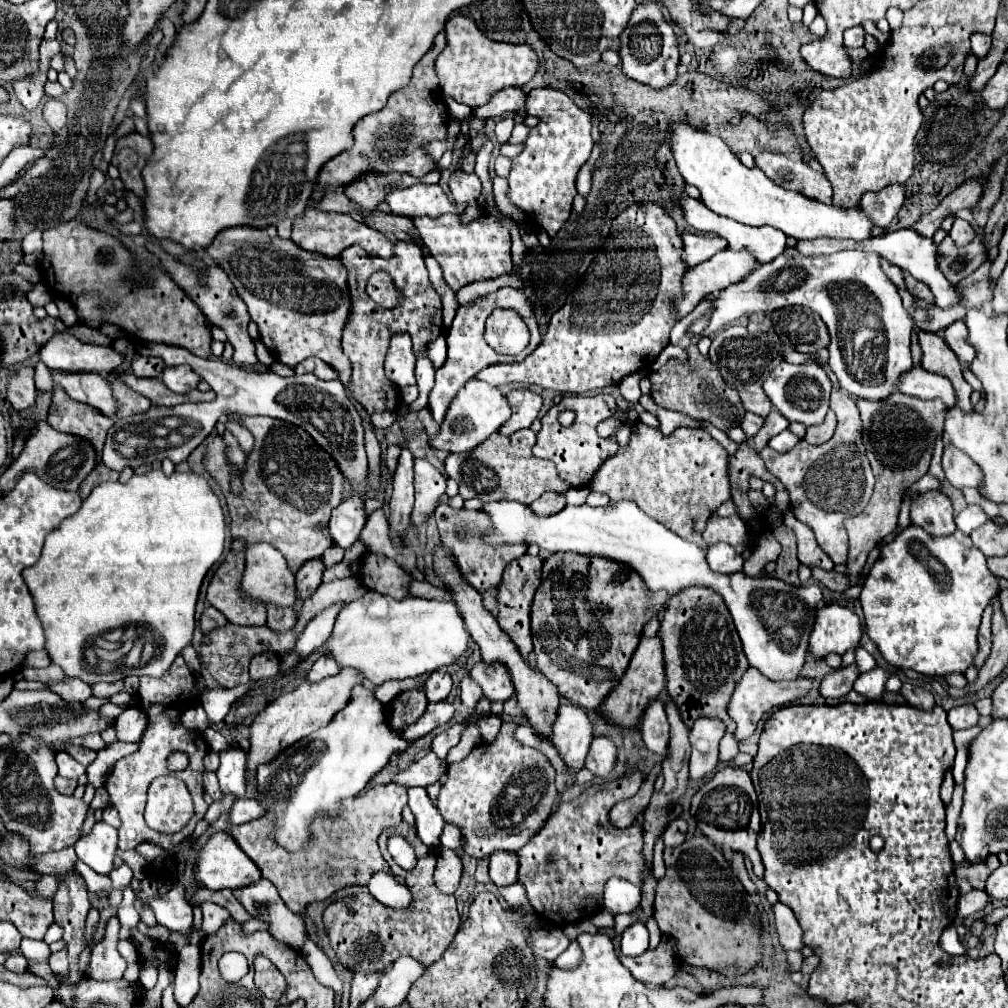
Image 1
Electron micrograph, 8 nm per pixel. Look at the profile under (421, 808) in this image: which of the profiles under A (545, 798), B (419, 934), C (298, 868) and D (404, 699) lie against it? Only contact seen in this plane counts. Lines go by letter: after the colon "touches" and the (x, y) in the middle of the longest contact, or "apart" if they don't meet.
A: touches (440, 813)
B: touches (422, 841)
C: touches (407, 795)
D: apart

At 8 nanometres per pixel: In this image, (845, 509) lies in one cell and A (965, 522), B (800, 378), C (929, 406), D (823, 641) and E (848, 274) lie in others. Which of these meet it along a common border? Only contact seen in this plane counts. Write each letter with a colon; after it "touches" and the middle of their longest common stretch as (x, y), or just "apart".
A: apart
B: touches (829, 398)
C: touches (873, 475)
D: apart
E: touches (847, 392)

